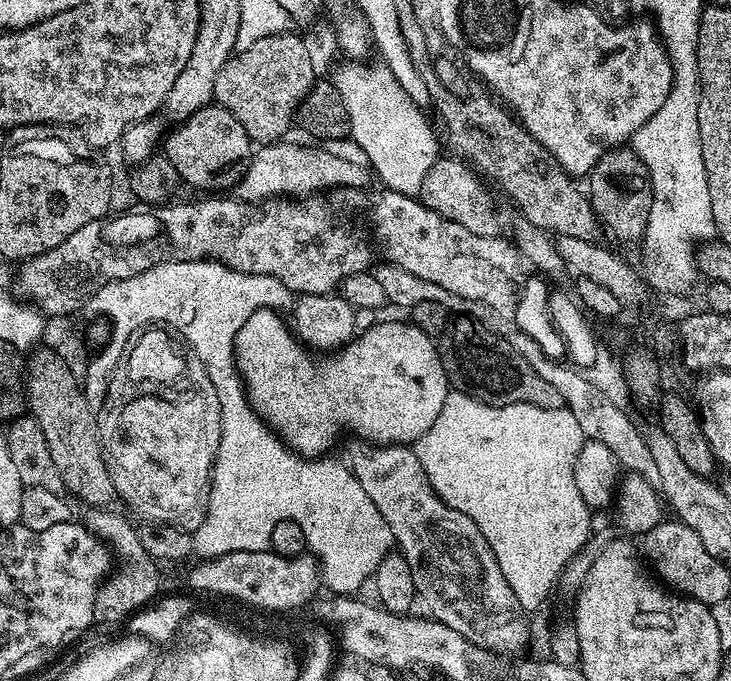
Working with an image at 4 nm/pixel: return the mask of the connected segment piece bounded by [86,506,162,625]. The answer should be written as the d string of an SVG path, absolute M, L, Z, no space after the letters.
M92 506L87 509L86 526L112 550L118 561L101 584L94 598L94 621L99 624L116 624L127 621L141 608L147 608L161 595L160 572L157 561L153 560L140 541L137 525L131 524L120 512L111 512L108 506Z

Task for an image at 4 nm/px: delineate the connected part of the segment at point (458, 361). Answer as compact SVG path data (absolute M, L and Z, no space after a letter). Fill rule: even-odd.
M457 315L449 319L438 337L438 351L442 366L448 375L449 385L455 391L473 396L484 404L564 407L562 394L558 394L558 390L554 390L550 382L544 381L538 370L534 370L534 366L530 366L530 362L526 362L526 358L522 358L522 354L518 354L518 350L514 350L510 342L491 332L480 321L471 320L469 316Z

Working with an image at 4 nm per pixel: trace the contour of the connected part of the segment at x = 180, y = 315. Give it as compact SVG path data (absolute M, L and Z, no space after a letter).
M191 260L190 262L166 262L154 266L150 270L142 270L142 274L134 274L134 278L126 278L128 288L124 288L121 280L117 280L120 286L120 296L124 296L124 300L120 300L120 312L124 312L124 316L120 316L120 324L128 324L128 331L134 330L141 324L141 321L160 320L162 322L170 322L170 326L183 333L187 340L192 340L192 344L196 344L196 352L207 364L207 375L210 375L212 386L215 393L218 394L218 404L220 413L222 414L222 430L220 431L220 464L216 465L216 492L212 492L212 508L202 513L201 522L197 528L194 528L192 538L192 547L195 555L200 558L211 558L213 556L221 556L222 554L230 554L231 552L267 552L272 547L270 542L270 533L274 530L274 526L278 526L278 522L283 520L293 520L298 522L298 526L302 526L302 530L308 539L308 548L318 557L320 565L320 574L322 584L327 591L332 594L356 594L364 583L369 583L370 577L375 573L376 567L384 560L384 557L394 548L394 537L390 526L386 522L386 518L382 518L382 514L378 510L378 506L374 506L374 502L370 502L370 497L366 495L366 490L362 490L362 482L358 482L358 478L348 467L347 463L332 460L329 464L324 464L320 468L321 461L316 458L305 458L298 452L293 452L271 428L268 423L260 417L252 408L252 403L248 401L248 392L244 389L244 382L240 378L240 371L236 365L234 349L236 347L236 335L238 330L250 318L250 314L259 312L261 308L270 308L273 310L284 310L293 303L294 294L285 284L280 282L274 276L263 276L262 274L248 274L239 272L233 268L227 268L225 264L214 260Z

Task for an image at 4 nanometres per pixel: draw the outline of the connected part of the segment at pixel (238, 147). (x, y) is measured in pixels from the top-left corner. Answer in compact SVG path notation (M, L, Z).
M213 102L207 104L202 110L198 110L194 114L190 114L190 118L186 118L179 126L162 140L163 155L168 157L174 169L177 170L179 179L189 184L192 188L201 188L204 194L220 194L225 190L231 190L233 186L246 174L249 170L249 161L253 157L253 140L246 134L246 130L242 126L242 122L238 122L238 118L234 118L234 114L230 114L230 110L220 107L219 104Z

